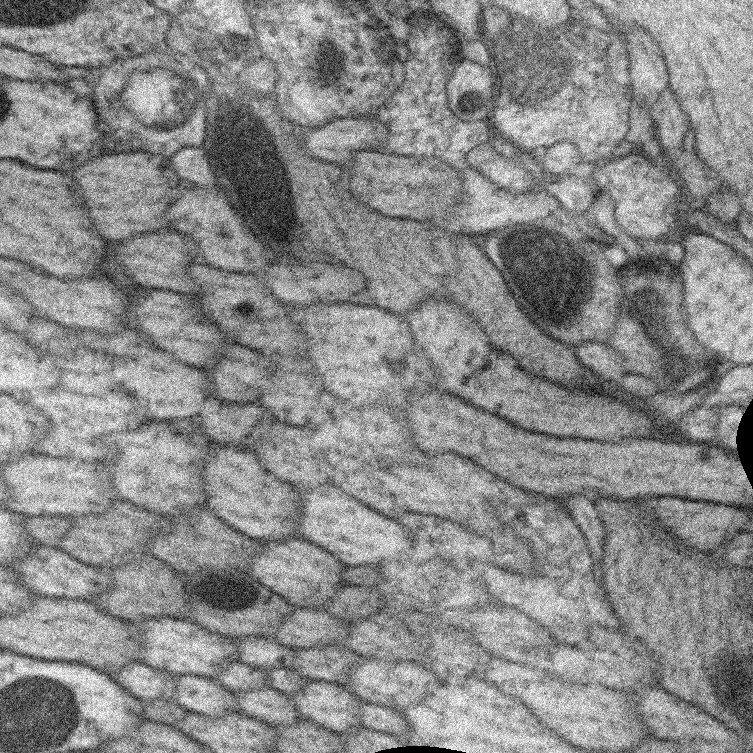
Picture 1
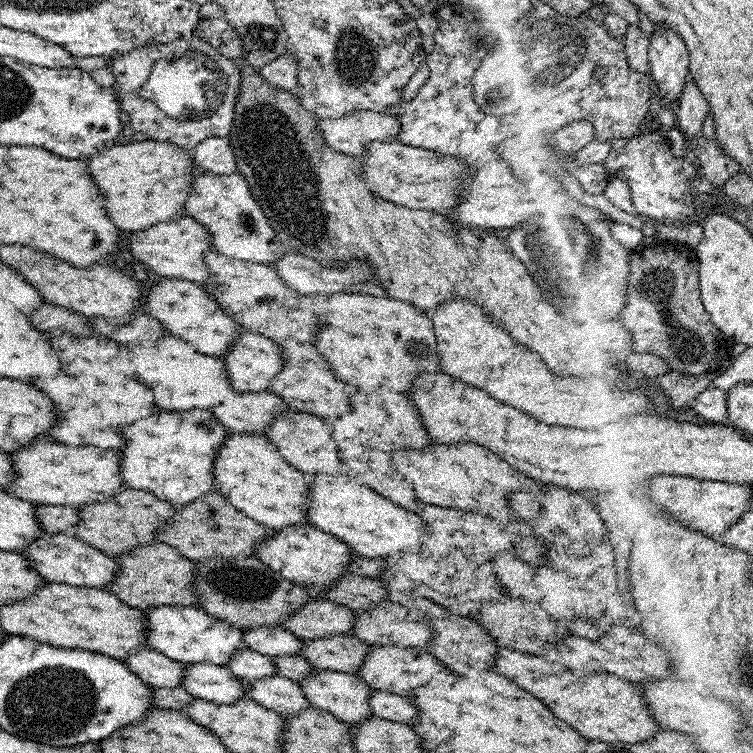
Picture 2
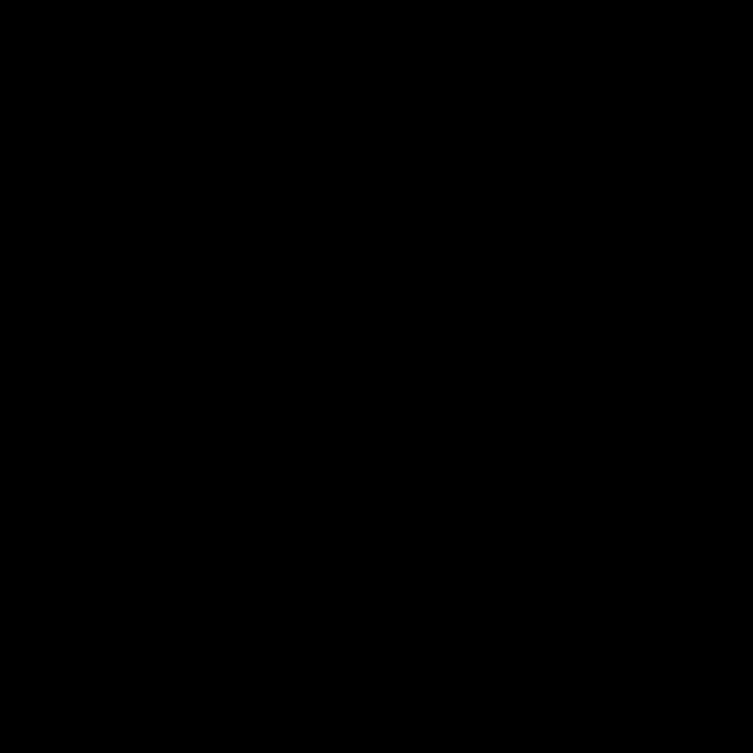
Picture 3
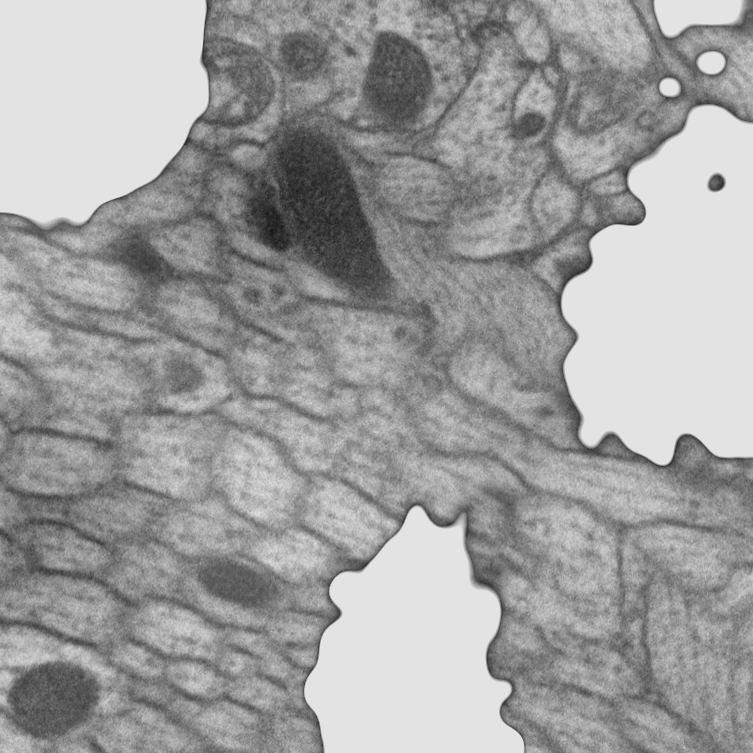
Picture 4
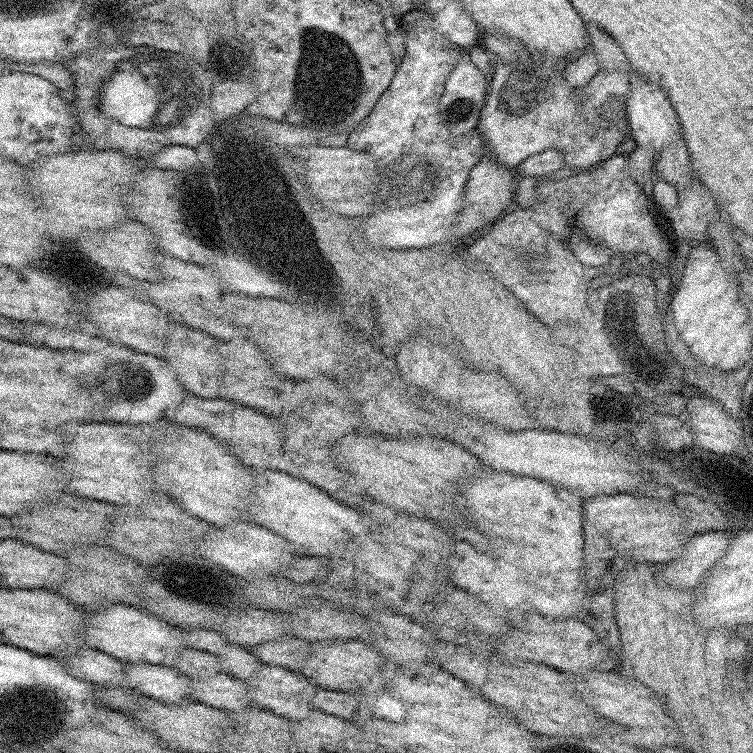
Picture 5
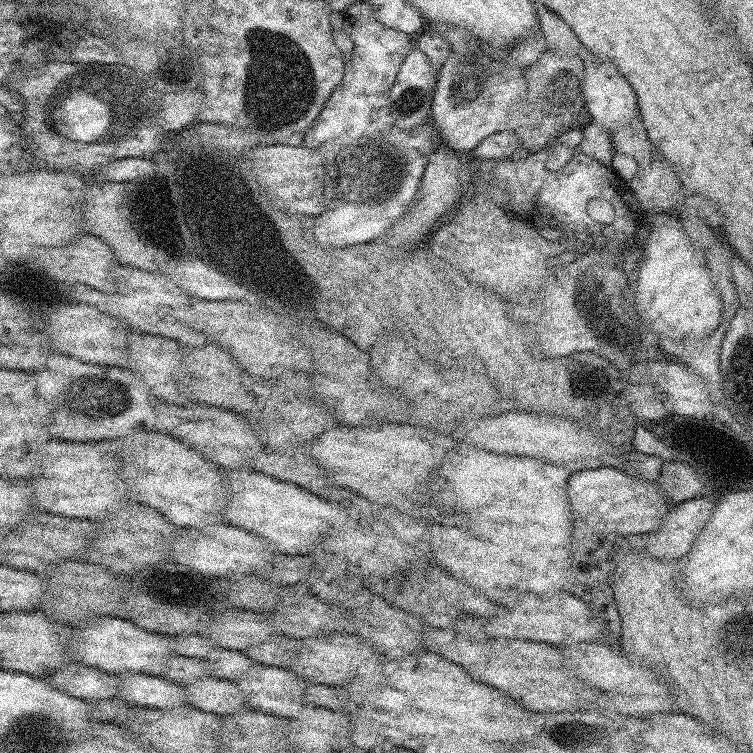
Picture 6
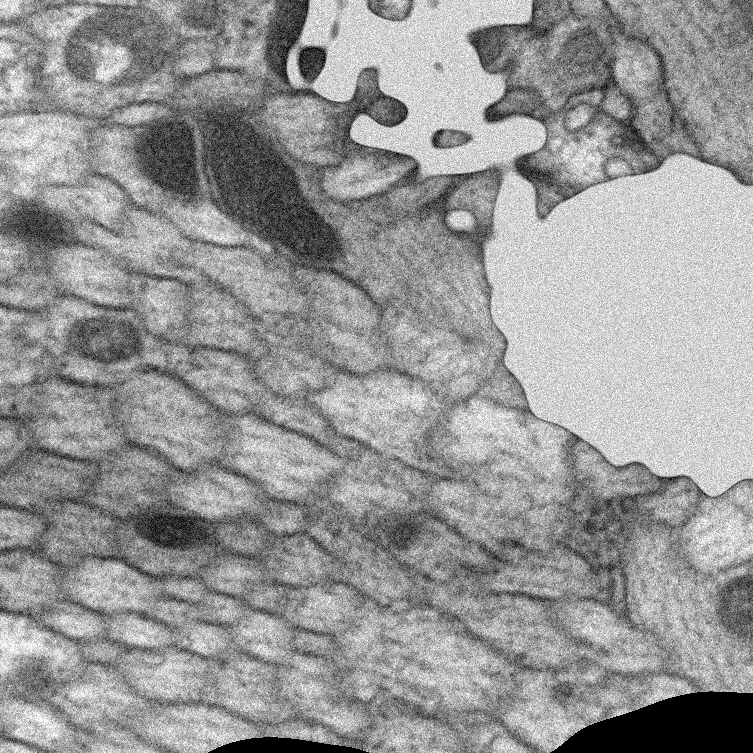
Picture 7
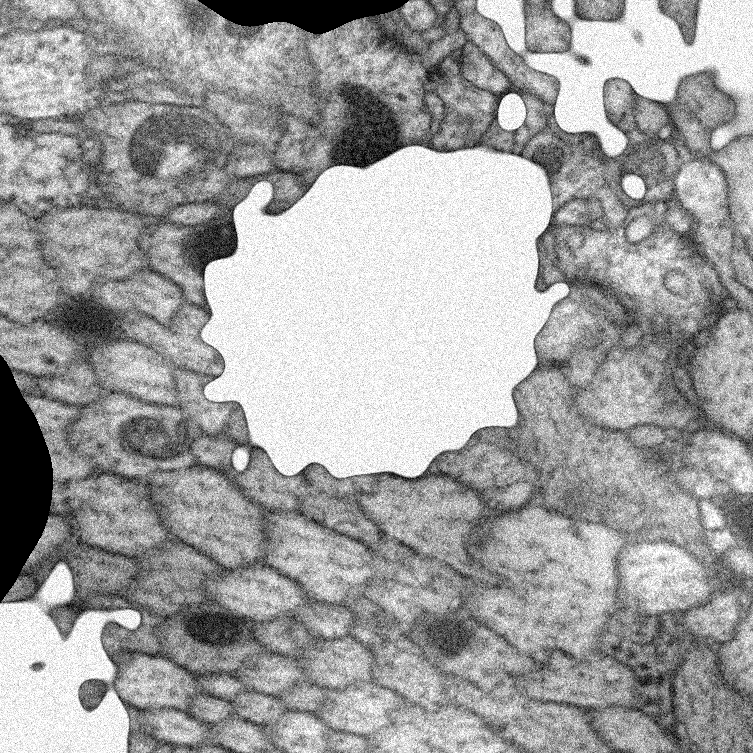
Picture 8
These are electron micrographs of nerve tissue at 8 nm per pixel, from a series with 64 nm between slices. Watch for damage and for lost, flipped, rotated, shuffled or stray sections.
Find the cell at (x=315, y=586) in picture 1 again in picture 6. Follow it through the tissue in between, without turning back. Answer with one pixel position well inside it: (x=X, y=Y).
(x=226, y=552)

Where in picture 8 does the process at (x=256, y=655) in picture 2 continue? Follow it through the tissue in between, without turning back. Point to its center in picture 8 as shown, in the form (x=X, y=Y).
(x=204, y=709)

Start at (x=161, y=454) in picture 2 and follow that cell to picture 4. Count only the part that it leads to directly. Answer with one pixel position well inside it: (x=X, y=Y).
(x=169, y=455)

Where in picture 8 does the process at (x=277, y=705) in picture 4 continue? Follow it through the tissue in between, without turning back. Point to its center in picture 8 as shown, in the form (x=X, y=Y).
(x=237, y=734)

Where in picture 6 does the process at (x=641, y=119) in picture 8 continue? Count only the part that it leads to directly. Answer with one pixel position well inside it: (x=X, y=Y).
(x=557, y=36)

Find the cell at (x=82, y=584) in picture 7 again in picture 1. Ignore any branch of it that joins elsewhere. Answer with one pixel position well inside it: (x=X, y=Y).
(x=181, y=646)

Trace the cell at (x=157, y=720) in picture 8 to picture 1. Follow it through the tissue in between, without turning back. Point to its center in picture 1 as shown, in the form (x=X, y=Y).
(x=204, y=695)

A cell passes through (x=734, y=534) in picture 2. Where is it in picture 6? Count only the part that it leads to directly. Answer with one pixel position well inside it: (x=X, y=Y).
(x=674, y=541)

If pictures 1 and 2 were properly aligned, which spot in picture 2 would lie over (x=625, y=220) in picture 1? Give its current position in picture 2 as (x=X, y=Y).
(x=644, y=199)

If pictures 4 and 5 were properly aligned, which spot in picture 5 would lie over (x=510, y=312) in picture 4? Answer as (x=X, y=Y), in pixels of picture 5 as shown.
(x=456, y=297)

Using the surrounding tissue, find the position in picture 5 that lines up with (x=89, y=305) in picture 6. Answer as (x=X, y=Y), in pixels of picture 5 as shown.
(x=119, y=288)

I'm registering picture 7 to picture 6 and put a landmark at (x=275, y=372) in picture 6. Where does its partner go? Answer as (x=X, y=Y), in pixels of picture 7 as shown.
(x=289, y=321)

